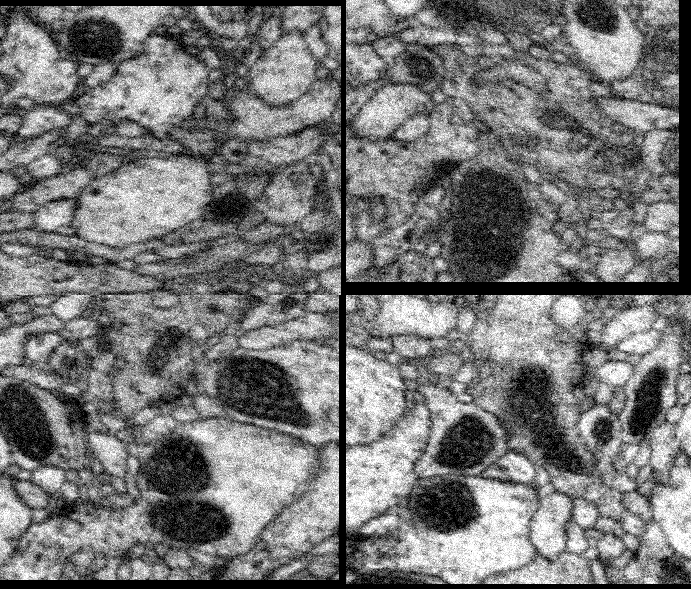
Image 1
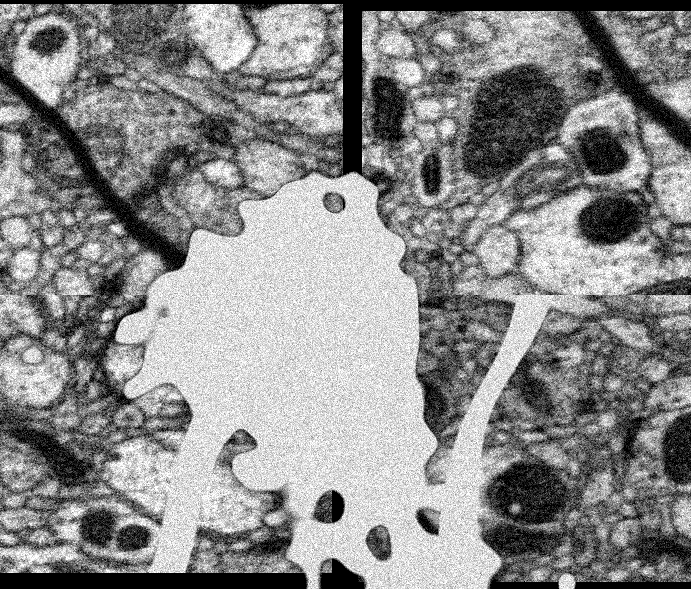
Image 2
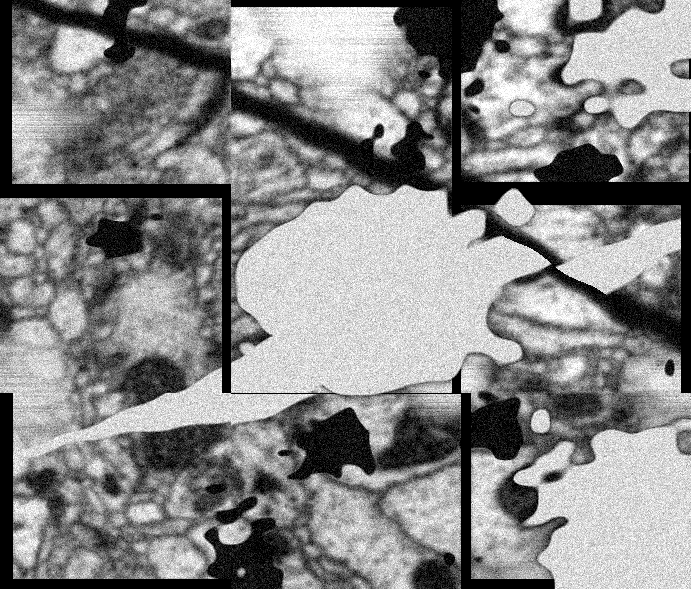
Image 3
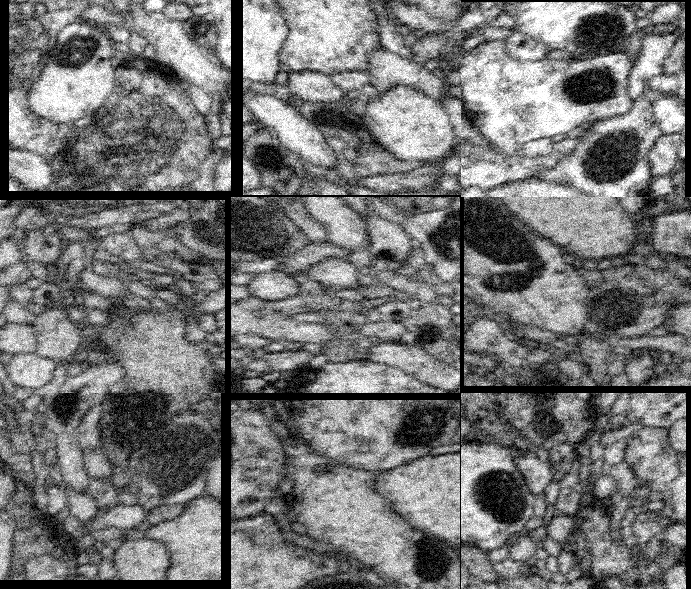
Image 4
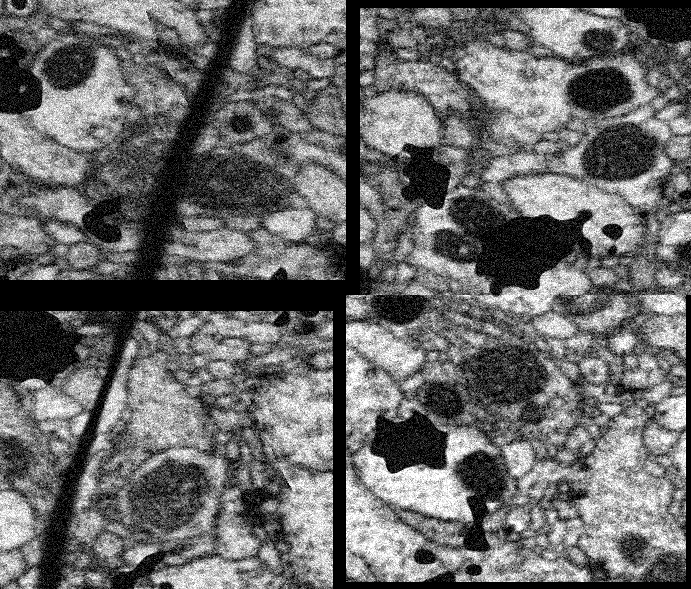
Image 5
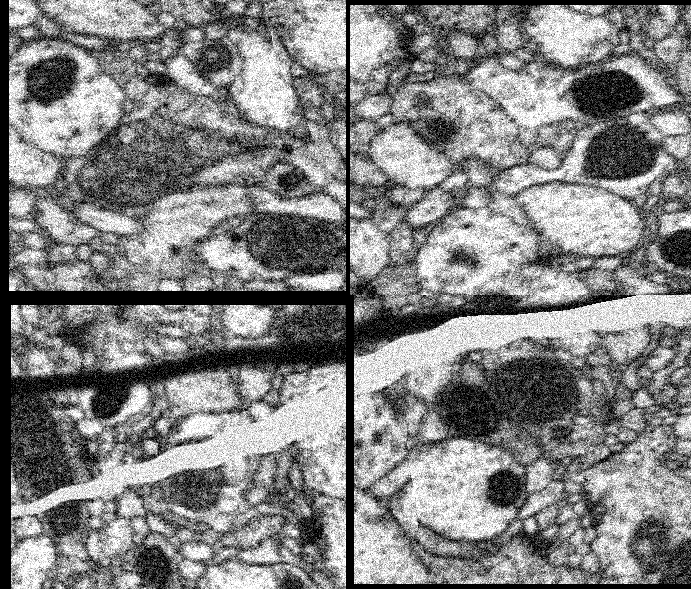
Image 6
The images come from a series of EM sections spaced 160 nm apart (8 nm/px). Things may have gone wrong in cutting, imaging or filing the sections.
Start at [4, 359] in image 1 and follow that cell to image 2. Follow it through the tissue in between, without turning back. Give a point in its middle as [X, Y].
[634, 333]

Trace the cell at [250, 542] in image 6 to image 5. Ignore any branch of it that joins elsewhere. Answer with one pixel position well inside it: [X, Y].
[178, 553]

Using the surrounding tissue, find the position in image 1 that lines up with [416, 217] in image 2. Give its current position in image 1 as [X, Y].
[617, 517]

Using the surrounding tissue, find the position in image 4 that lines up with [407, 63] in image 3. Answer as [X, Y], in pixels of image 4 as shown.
[435, 39]

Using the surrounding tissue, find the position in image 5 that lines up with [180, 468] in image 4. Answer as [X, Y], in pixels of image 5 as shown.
[177, 509]

